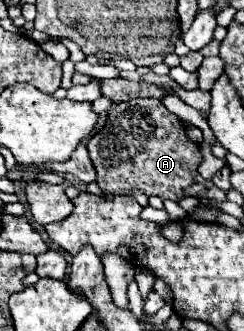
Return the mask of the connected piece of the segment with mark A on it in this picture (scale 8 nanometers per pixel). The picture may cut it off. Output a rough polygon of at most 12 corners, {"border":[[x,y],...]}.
{"border":[[156,98],[112,104],[88,142],[106,194],[226,200]]}

